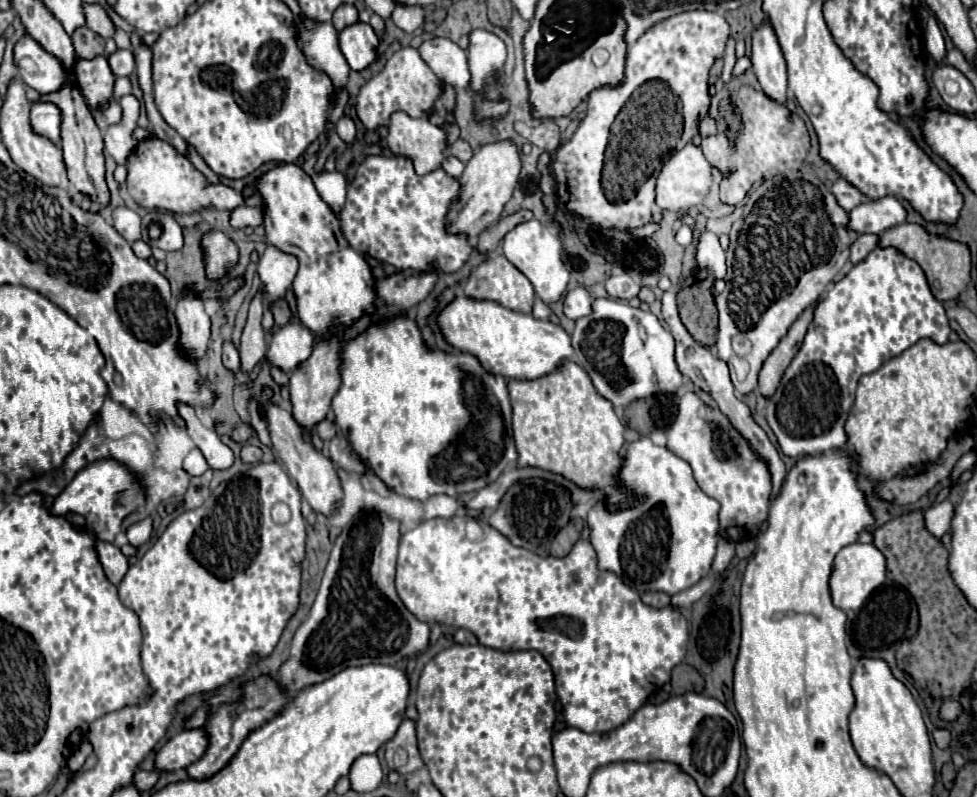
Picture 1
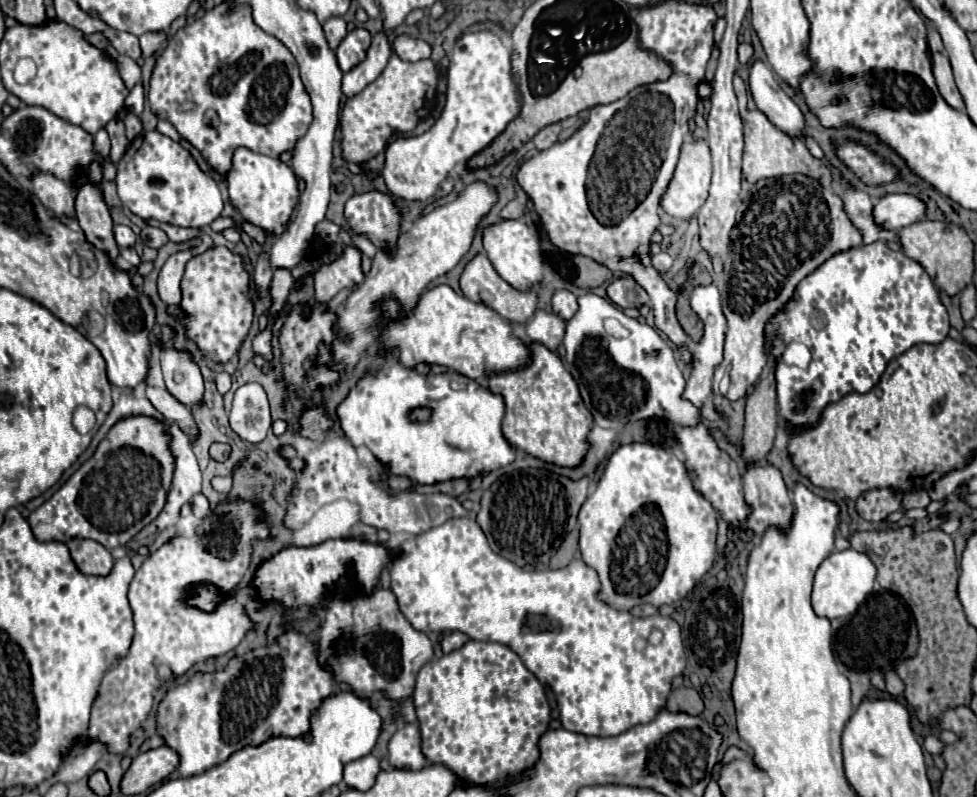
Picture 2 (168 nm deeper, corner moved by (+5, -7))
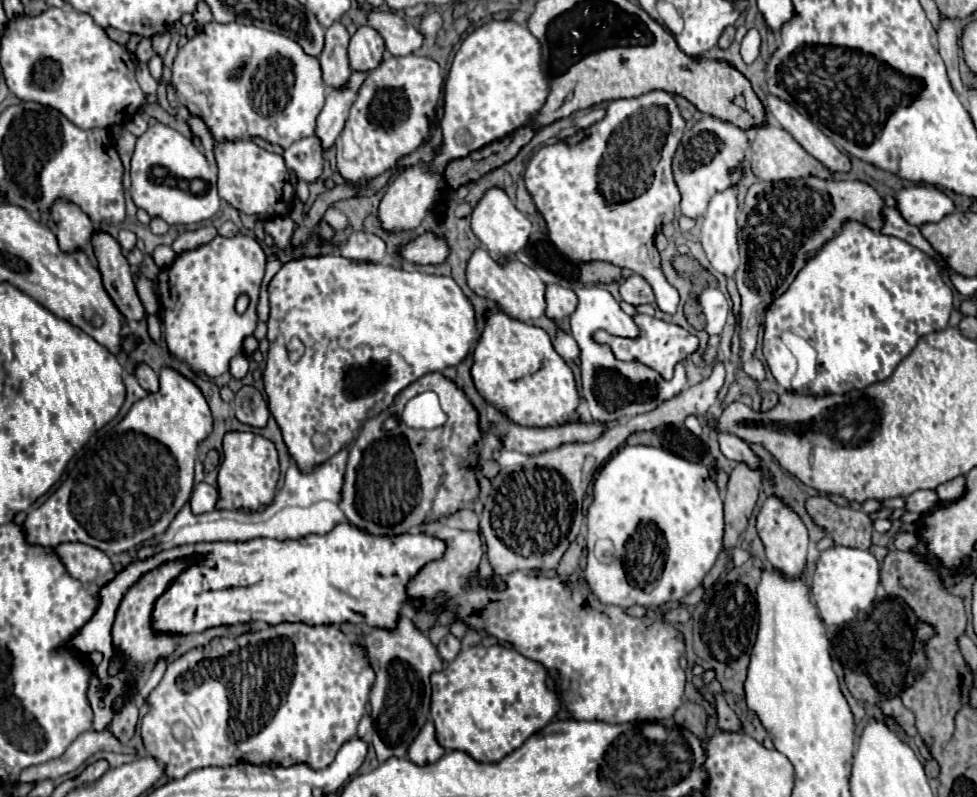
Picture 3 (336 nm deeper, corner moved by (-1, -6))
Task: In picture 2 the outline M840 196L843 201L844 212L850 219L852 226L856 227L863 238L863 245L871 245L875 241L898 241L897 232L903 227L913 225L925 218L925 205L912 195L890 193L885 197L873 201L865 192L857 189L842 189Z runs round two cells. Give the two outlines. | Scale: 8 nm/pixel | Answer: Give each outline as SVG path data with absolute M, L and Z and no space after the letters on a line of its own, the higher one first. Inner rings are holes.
M842 189L840 196L843 201L844 212L863 238L863 245L871 245L875 241L898 241L897 232L887 231L874 223L874 201L865 192L857 189Z
M890 193L873 204L874 223L887 231L898 232L925 218L925 205L912 195Z

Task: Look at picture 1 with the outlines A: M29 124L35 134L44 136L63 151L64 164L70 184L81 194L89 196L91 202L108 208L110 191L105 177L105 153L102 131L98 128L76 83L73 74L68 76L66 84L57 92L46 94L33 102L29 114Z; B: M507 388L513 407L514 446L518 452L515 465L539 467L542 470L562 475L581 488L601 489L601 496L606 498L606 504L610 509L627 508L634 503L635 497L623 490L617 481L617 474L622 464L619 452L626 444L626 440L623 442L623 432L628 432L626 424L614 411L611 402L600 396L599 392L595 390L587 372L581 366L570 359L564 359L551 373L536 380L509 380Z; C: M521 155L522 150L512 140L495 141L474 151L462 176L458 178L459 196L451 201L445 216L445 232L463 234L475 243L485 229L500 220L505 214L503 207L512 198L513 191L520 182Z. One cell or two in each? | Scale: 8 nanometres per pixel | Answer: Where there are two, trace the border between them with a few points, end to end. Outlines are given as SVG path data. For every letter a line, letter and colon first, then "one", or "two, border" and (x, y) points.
A: two, border (39, 100), (52, 101), (60, 110), (59, 143)
B: one
C: one

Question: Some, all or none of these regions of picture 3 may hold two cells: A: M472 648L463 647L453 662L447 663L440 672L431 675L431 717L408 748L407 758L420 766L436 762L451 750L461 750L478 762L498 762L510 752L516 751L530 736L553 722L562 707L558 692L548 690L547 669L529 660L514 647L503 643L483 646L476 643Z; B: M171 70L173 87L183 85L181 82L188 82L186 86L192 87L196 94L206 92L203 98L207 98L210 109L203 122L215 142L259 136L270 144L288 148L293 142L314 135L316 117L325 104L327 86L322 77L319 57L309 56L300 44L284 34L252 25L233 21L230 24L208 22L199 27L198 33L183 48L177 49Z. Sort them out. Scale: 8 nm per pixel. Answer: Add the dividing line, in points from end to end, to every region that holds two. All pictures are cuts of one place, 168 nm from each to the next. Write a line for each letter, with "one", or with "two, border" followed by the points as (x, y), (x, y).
A: two, border (430, 717), (435, 728), (436, 739), (446, 751)
B: one

